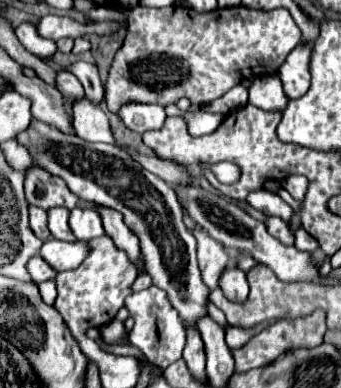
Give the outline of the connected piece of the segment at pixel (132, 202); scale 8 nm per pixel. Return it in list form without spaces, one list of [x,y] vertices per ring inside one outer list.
[[[33,120],[17,140],[27,146],[39,166],[51,170],[55,176],[61,176],[69,190],[81,200],[93,200],[123,214],[127,226],[131,226],[131,230],[135,230],[141,240],[141,254],[153,284],[167,292],[167,298],[179,312],[183,324],[197,328],[197,320],[207,314],[209,290],[203,286],[197,266],[197,242],[183,224],[183,214],[175,190],[159,176],[147,172],[123,148],[101,142],[93,144],[55,130],[53,126],[39,120]]]

